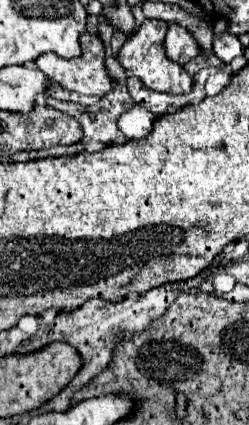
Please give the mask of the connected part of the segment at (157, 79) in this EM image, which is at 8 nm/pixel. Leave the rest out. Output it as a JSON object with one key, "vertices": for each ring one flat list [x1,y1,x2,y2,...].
{"vertices":[[144,20,140,30,134,32,120,48,118,60,128,72,138,76,148,88,154,88,158,92,184,94,184,92,192,90,192,76,184,70,182,64,174,64,174,60,168,60,168,56,164,52,166,30,168,30,168,22,164,22,164,20]]}

